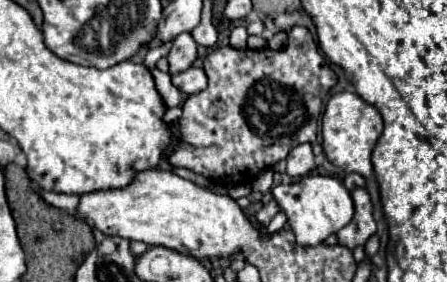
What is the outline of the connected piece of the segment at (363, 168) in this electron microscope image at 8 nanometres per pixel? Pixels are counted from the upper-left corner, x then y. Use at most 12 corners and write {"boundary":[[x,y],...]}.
{"boundary":[[357,93],[329,99],[323,151],[369,181],[383,119]]}

